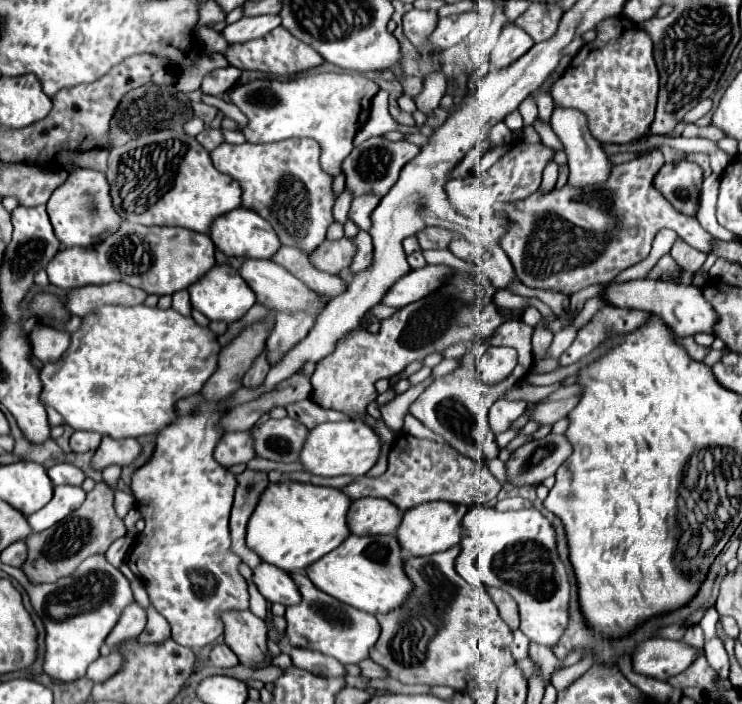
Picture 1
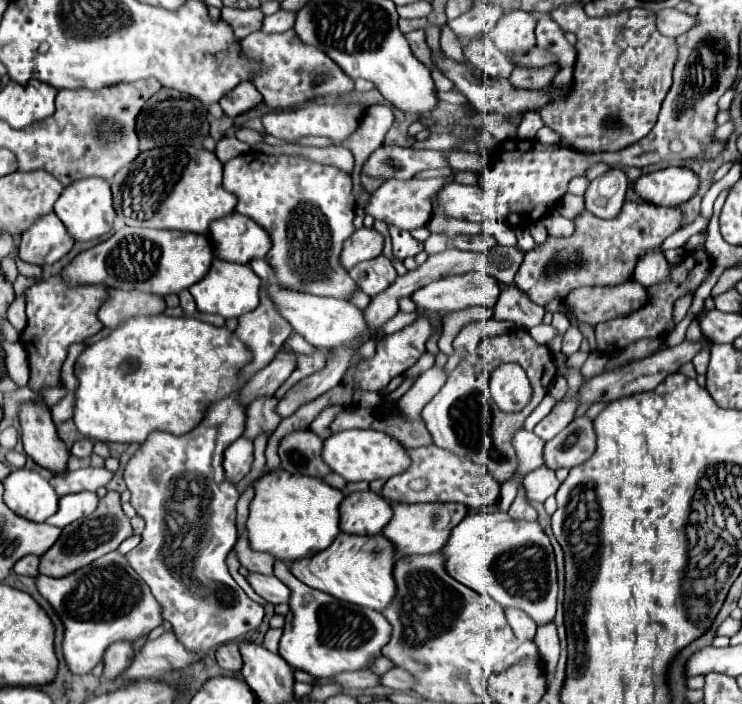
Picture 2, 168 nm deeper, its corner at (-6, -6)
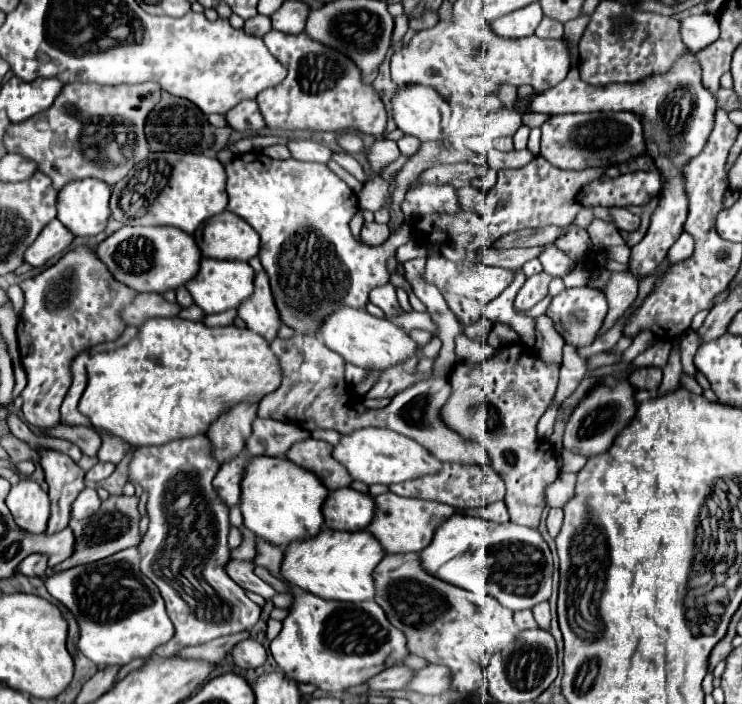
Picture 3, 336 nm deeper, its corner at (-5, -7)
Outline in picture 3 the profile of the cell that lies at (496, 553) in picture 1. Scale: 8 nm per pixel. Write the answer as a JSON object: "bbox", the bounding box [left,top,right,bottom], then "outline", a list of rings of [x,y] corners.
{"bbox":[420,513,552,611],"outline":[[[454,513],[434,535],[434,541],[420,553],[420,565],[426,573],[472,593],[488,591],[512,611],[532,609],[550,599],[552,553],[536,529]]]}

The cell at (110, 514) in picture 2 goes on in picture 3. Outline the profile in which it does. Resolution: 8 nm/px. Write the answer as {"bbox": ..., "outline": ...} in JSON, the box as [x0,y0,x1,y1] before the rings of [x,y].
{"bbox":[54,495,142,571],"outline":[[[126,495],[108,497],[92,517],[86,517],[82,521],[72,519],[70,529],[76,535],[76,553],[70,559],[66,559],[64,563],[60,563],[58,567],[54,567],[54,571],[66,571],[66,569],[76,567],[76,565],[86,565],[86,563],[100,561],[100,559],[110,557],[110,555],[114,555],[122,549],[138,547],[140,541],[142,541],[140,527],[138,527],[138,523],[140,523],[138,501],[140,499],[136,499],[136,495],[134,497],[126,497]]]}

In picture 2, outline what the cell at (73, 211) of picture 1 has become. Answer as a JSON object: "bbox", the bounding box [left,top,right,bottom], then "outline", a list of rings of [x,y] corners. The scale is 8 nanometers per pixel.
{"bbox":[55,178,115,242],"outline":[[[83,178],[73,182],[63,190],[59,200],[55,202],[55,214],[59,220],[65,224],[67,232],[73,236],[77,242],[91,242],[97,240],[113,230],[115,222],[115,210],[113,210],[113,200],[111,200],[111,188],[109,182],[103,178]]]}

